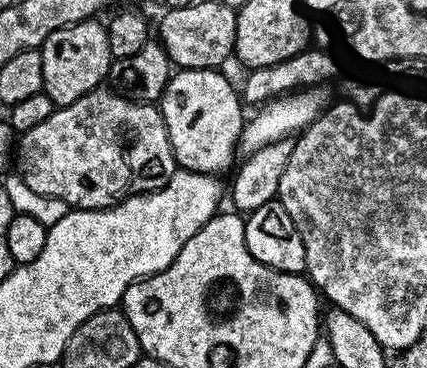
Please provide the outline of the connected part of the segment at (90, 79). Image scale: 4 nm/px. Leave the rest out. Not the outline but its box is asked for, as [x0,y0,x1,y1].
[39,19,113,106]

